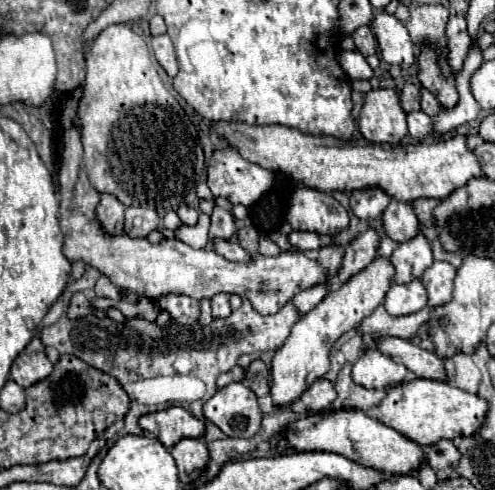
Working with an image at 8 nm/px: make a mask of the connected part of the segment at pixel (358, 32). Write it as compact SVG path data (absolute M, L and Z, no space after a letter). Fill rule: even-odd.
M367 25L353 31L353 41L355 41L357 51L361 51L365 57L377 53L377 39L375 39L375 35L371 33L371 29Z

